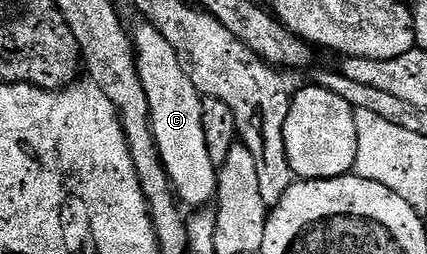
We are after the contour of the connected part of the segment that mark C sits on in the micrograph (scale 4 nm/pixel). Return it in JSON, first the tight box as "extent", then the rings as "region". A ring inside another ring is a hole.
{"extent":[133,20,219,207],"region":[[[143,20],[140,23],[140,26],[133,30],[133,49],[139,79],[149,100],[155,147],[159,149],[176,199],[184,207],[206,207],[215,202],[219,172],[209,158],[209,147],[205,144],[203,98],[197,88],[193,88],[193,80],[185,76],[181,60],[177,60],[177,52],[173,52],[169,40],[165,40],[165,36],[161,36],[161,32],[157,32],[151,22]]]}

